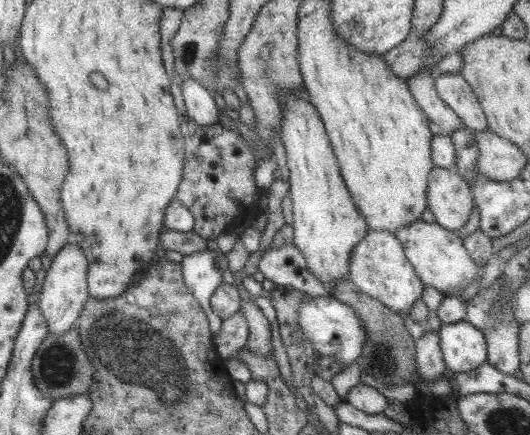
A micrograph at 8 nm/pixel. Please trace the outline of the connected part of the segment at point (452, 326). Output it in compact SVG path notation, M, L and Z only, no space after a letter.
M470 322L441 324L439 346L445 367L451 372L469 372L486 363L486 340Z

